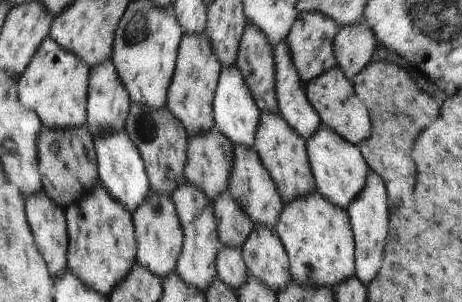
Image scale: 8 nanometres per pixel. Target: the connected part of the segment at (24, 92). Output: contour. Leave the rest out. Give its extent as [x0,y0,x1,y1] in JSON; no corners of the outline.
[18,36,91,128]

